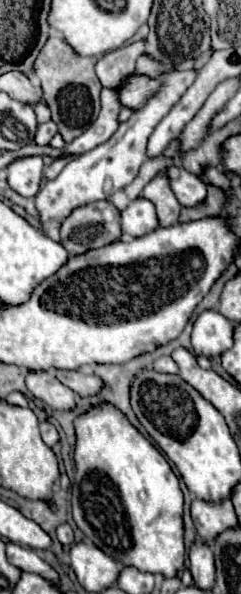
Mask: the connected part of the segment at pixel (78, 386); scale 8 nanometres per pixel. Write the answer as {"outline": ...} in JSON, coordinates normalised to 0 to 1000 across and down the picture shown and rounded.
{"outline":[[[241,621],[232,625],[232,638],[249,645],[266,645],[274,652],[290,652],[324,665],[390,665],[423,652],[415,635],[349,628],[349,625],[324,625],[324,621],[315,625],[257,625],[257,621]]]}

